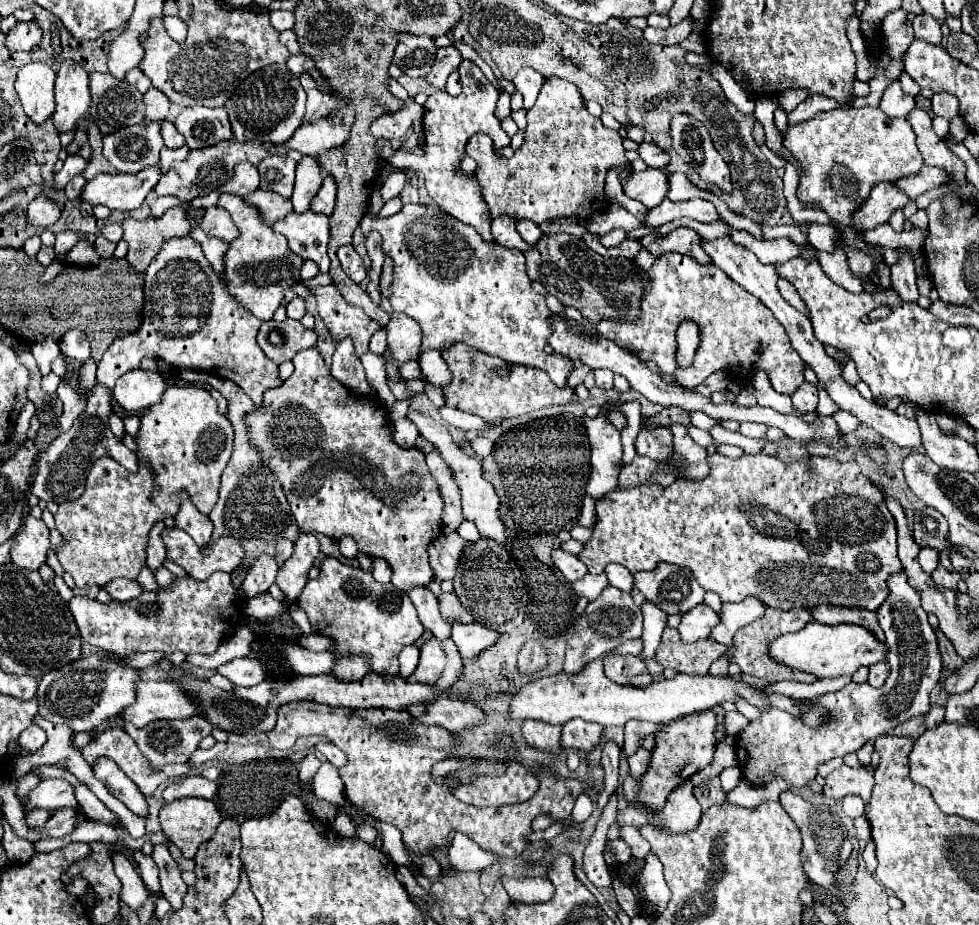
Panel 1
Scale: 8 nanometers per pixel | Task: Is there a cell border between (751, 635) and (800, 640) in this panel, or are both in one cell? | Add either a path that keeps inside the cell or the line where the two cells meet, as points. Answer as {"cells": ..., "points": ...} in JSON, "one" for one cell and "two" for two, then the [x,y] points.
{"cells":"two","points":[[813,619],[800,631],[790,632],[777,637],[777,639],[773,639],[768,644],[768,654],[780,666],[804,671],[818,678]]}

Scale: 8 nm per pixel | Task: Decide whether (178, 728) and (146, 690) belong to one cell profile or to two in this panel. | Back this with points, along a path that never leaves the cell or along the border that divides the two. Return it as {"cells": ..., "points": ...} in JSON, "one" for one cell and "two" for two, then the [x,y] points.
{"cells":"two","points":[[125,722],[132,723],[132,726],[141,728],[158,720],[187,719],[188,716],[195,715],[204,717]]}

